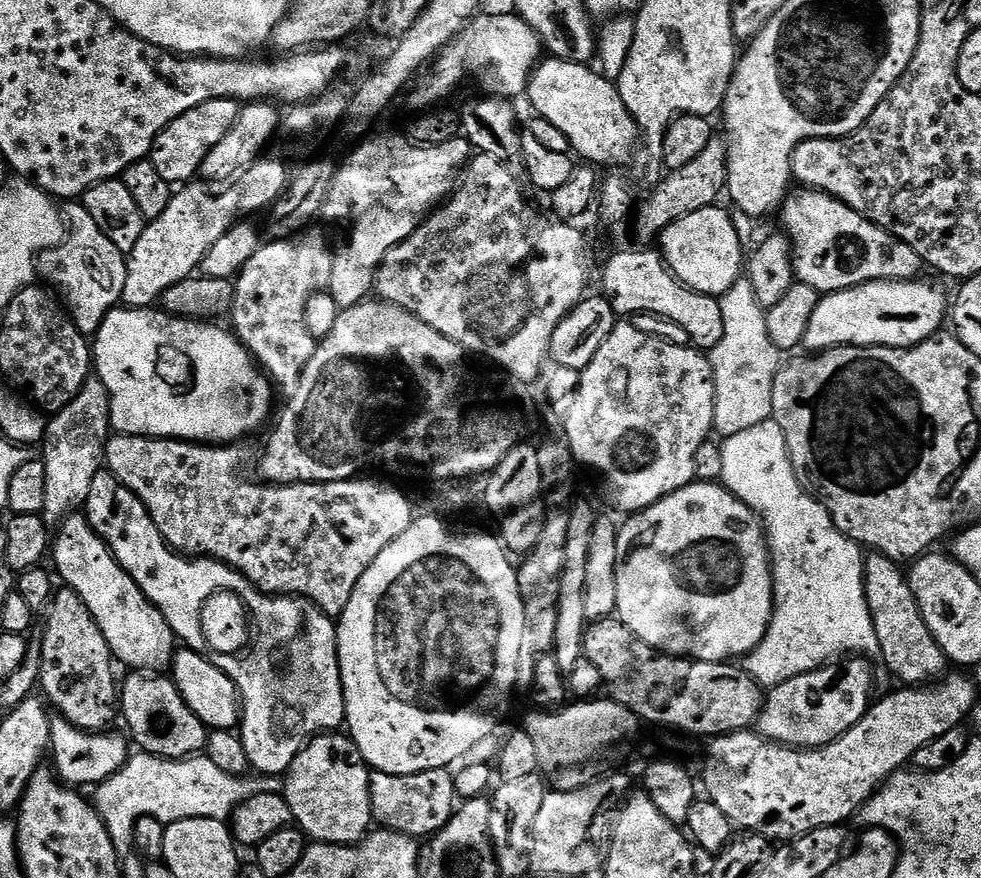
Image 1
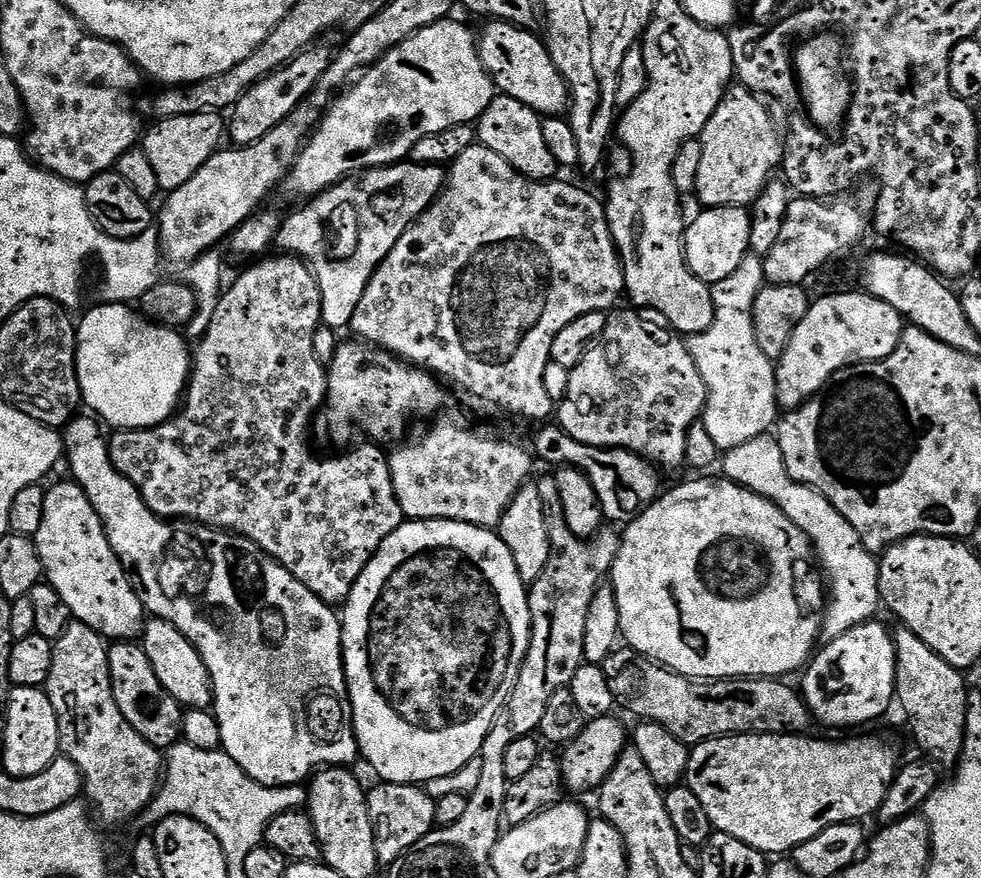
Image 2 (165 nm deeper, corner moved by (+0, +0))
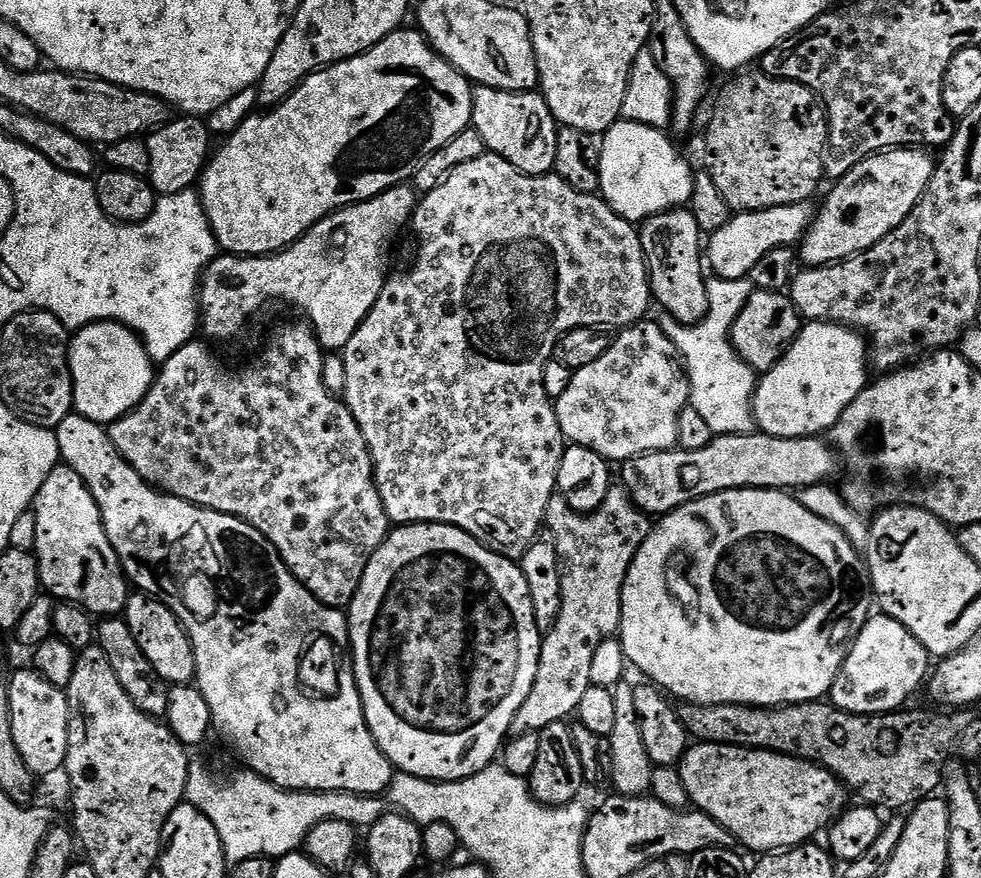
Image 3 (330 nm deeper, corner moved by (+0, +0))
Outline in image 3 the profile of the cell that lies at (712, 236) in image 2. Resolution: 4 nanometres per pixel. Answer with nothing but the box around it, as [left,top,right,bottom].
[706,203,814,280]

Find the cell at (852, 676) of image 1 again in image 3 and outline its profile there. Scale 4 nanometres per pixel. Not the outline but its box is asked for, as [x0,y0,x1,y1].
[830,614,930,716]

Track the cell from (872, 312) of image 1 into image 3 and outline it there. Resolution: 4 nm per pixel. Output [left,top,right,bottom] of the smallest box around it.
[752,322,870,438]

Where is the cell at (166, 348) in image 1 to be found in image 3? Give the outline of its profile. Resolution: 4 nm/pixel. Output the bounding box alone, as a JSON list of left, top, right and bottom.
[68,322,154,426]

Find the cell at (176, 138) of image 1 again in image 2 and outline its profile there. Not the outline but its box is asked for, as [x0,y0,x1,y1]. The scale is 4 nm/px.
[142,112,226,194]

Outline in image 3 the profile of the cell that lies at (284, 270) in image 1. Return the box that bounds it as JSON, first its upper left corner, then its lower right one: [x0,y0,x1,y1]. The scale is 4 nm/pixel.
[106,323,390,609]

